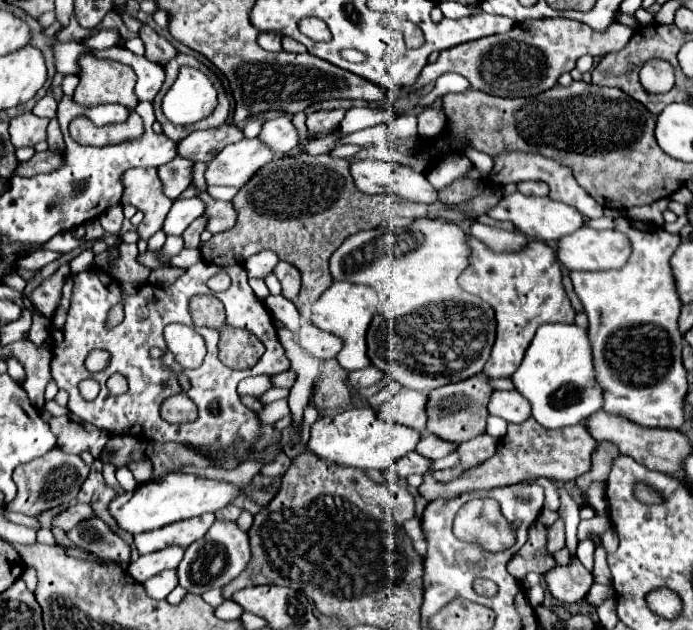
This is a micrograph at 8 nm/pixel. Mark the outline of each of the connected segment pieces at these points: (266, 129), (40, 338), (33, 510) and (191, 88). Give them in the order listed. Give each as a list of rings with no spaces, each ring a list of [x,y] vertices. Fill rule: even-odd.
[[[287,115],[267,119],[263,123],[259,137],[261,137],[261,143],[265,143],[267,147],[273,147],[275,157],[289,153],[299,143],[297,131],[295,131],[295,127]]]
[[[34,313],[32,315],[32,326],[29,330],[28,338],[36,345],[41,345],[50,335],[50,321],[41,314]]]
[[[53,447],[53,451],[47,451],[45,457],[33,459],[13,471],[13,481],[19,491],[19,503],[9,503],[9,509],[33,517],[45,509],[65,505],[79,493],[87,475],[89,467],[81,461],[79,455],[67,455],[59,447]]]
[[[183,67],[165,95],[163,113],[175,125],[189,125],[211,115],[215,105],[217,91],[209,77],[197,69]]]

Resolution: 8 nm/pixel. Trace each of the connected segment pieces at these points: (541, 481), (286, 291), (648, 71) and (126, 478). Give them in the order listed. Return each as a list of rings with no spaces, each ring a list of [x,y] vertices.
[[[540,477],[532,480],[525,480],[521,482],[521,484],[541,485],[545,489],[545,507],[551,509],[551,511],[557,511],[557,509],[559,509],[559,497],[557,497],[557,489],[555,489],[555,483],[553,483],[553,481]]]
[[[279,261],[273,273],[277,275],[277,279],[283,285],[283,297],[295,299],[299,295],[299,291],[301,291],[301,275],[299,275],[299,271],[291,263]]]
[[[649,59],[641,69],[641,85],[651,93],[665,93],[673,87],[675,73],[673,65],[663,59]]]
[[[119,467],[117,469],[117,481],[119,485],[125,489],[125,491],[131,491],[131,489],[137,489],[137,479],[133,479],[133,473],[127,469],[127,467]]]

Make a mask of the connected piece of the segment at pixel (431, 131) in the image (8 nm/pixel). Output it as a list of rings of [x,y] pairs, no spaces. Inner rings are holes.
[[[427,107],[417,116],[418,119],[418,134],[423,139],[435,139],[445,130],[446,117],[441,108]],[[427,109],[430,109],[430,116]]]

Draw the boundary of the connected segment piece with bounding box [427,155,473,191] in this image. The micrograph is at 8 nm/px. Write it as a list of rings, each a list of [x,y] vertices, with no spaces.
[[[455,155],[455,157],[443,159],[439,165],[435,165],[435,167],[427,173],[427,179],[429,179],[431,185],[439,191],[439,189],[443,189],[445,185],[449,185],[453,179],[465,177],[471,169],[473,169],[473,163],[471,163],[465,155]]]

